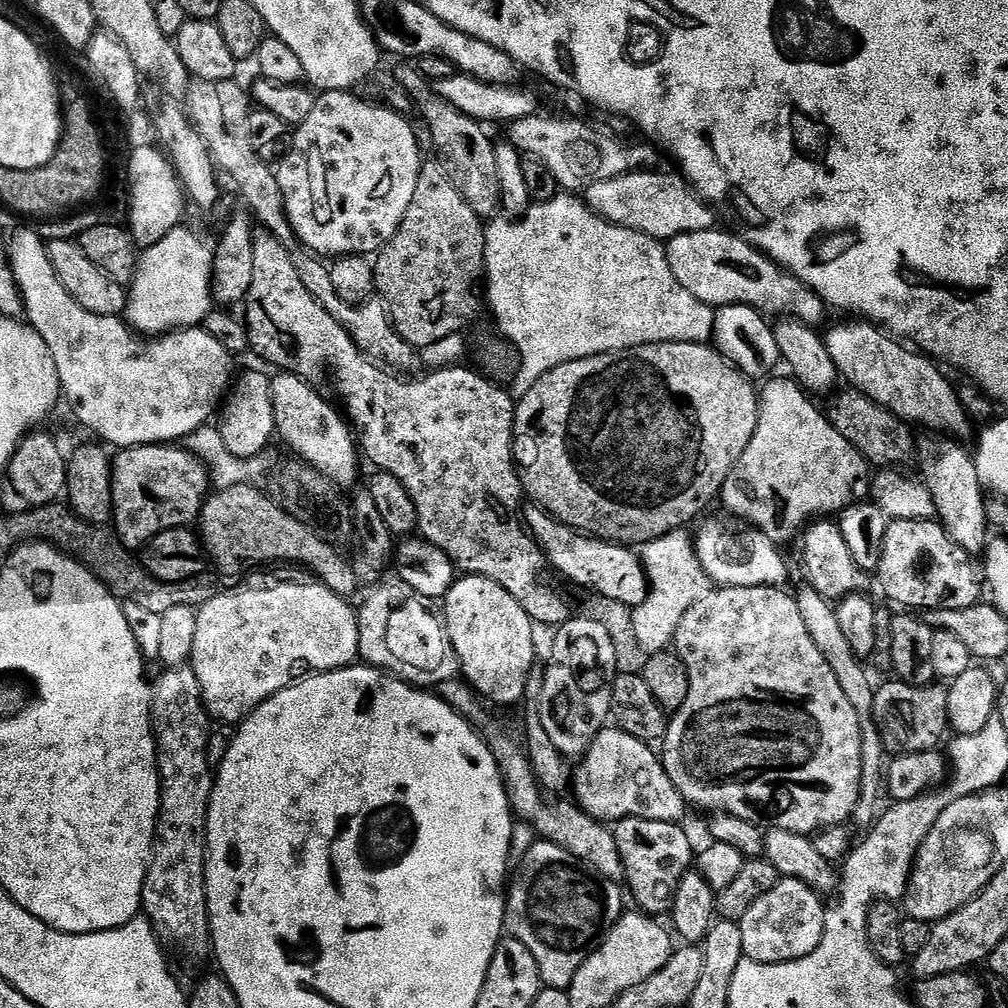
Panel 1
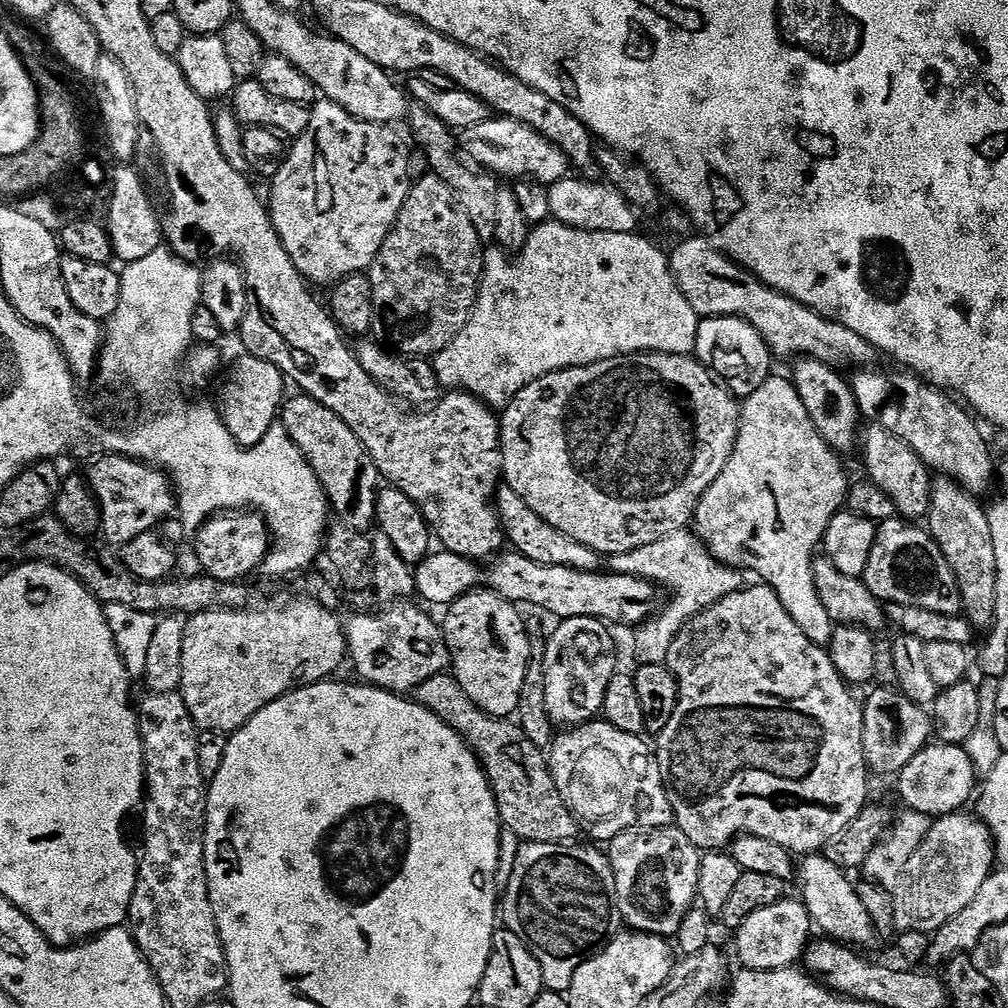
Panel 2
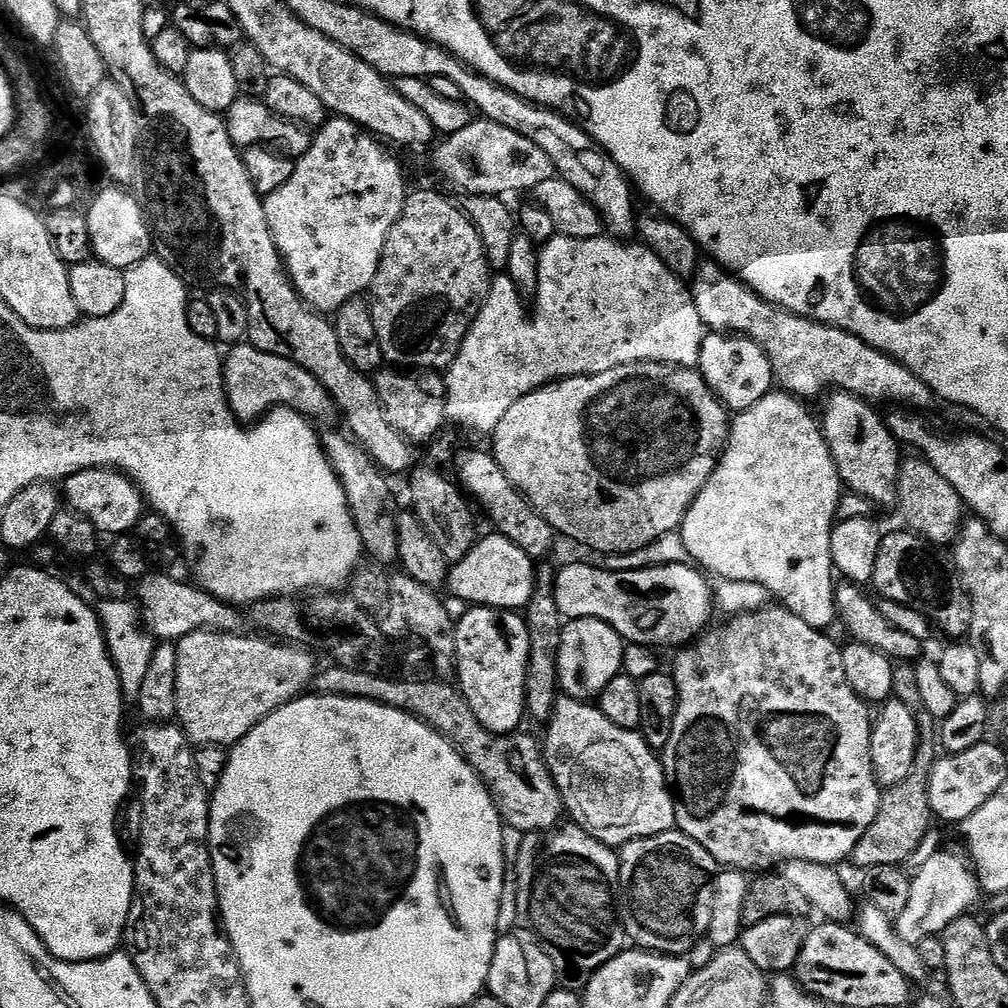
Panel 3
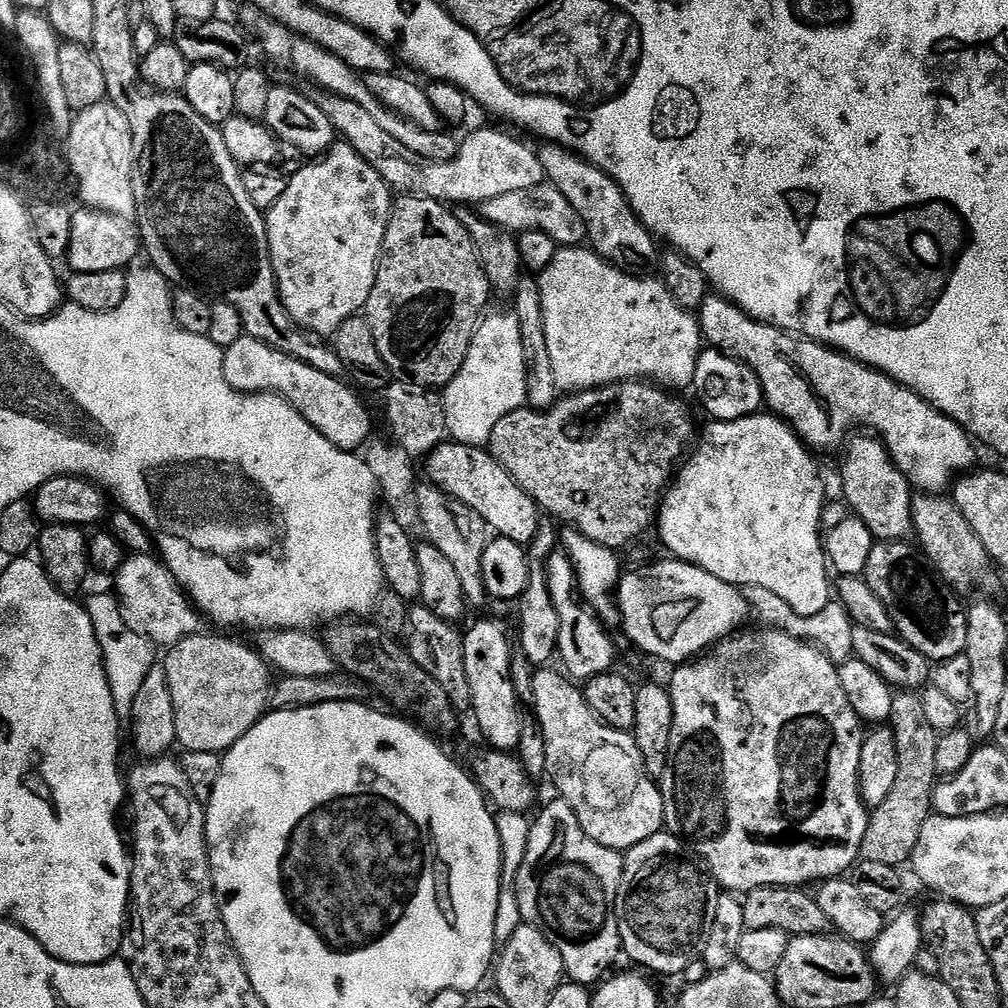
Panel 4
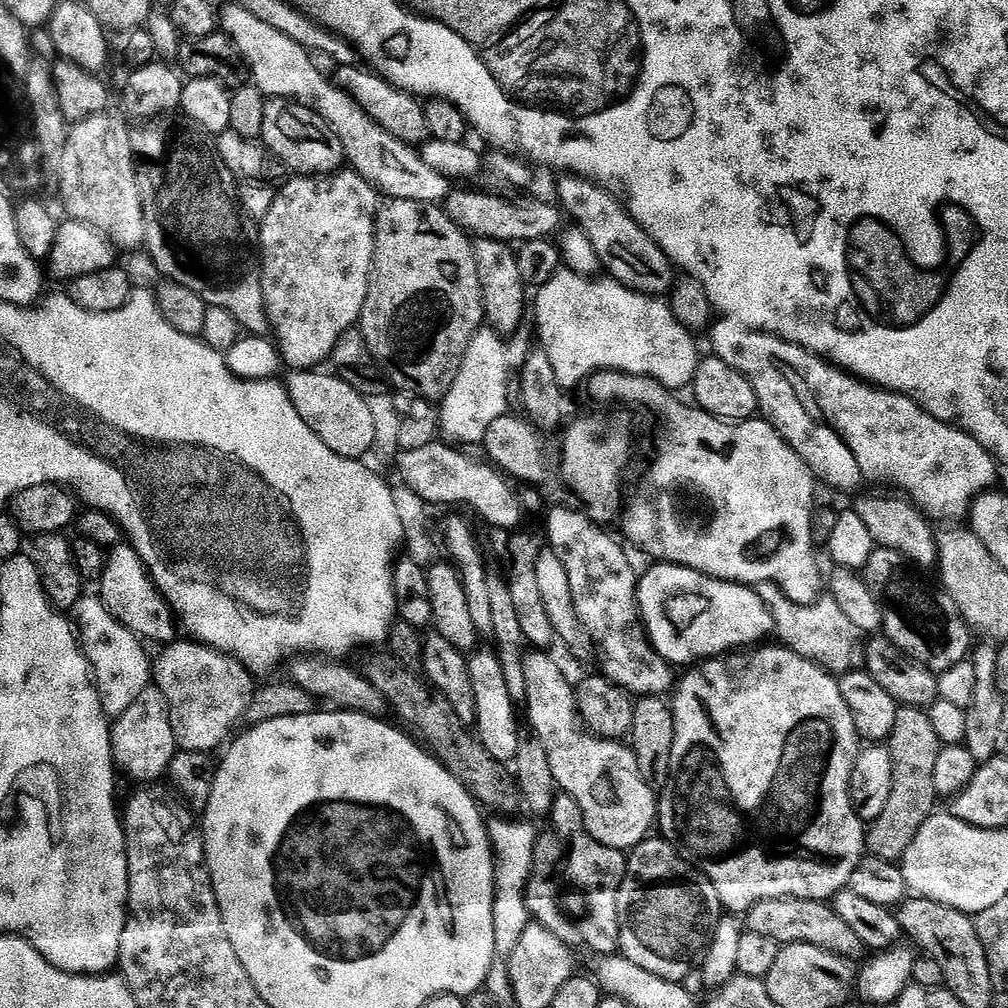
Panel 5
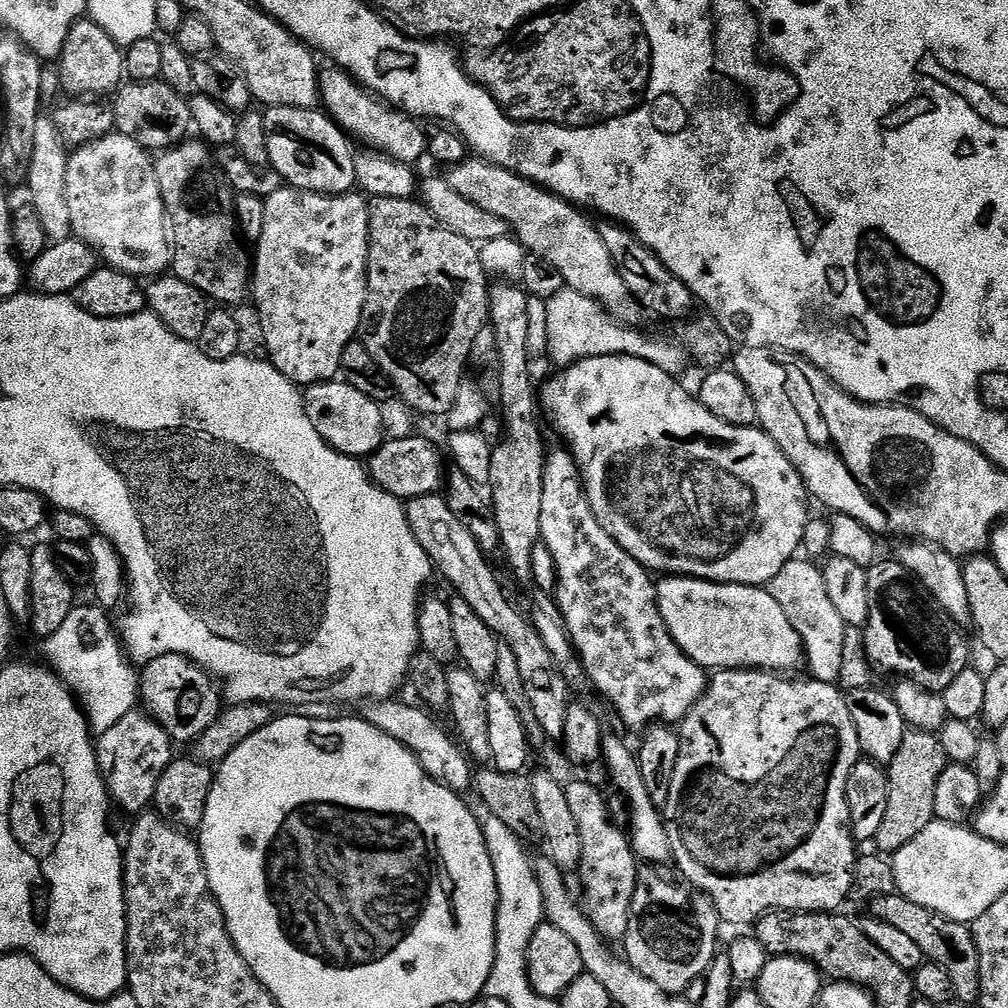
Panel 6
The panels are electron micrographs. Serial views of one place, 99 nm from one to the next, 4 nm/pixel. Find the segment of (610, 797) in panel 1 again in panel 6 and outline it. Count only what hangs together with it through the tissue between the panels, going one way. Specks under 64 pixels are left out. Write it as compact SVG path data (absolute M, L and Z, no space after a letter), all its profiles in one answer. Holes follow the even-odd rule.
M443 495L419 496L409 500L404 504L404 513L410 522L414 538L418 538L418 546L422 546L422 550L426 550L431 558L433 569L439 575L440 572L444 575L445 582L453 588L451 591L474 609L474 614L478 614L478 618L486 622L496 639L513 650L526 695L533 706L539 726L549 741L559 741L564 735L566 710L570 703L569 682L550 658L550 652L543 645L542 638L538 638L538 630L529 617L525 614L523 616L507 600L503 588L499 586L491 566L488 565L489 557L479 548L474 535L454 518Z

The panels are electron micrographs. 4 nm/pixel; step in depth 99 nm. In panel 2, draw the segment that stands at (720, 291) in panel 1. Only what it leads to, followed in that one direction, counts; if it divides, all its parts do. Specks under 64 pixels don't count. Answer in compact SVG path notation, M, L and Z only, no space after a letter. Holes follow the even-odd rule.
M684 238L670 252L672 273L684 291L692 309L702 318L709 316L741 316L754 326L777 357L811 358L831 364L837 370L860 370L877 363L877 349L862 334L854 334L837 320L829 320L794 298L783 296L768 284L763 284L753 272L728 259L708 238Z

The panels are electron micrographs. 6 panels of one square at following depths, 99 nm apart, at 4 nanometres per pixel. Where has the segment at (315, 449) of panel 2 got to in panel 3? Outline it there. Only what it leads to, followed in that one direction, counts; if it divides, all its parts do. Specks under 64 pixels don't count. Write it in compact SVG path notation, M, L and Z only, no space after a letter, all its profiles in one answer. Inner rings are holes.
M341 432L323 434L322 447L324 456L339 476L340 485L344 487L348 509L360 535L361 549L367 555L369 552L373 556L371 559L381 565L394 564L399 554L398 534L396 533L396 516L391 506L388 505L392 500L392 492L388 489L389 477L385 475L380 465L356 443L355 439Z

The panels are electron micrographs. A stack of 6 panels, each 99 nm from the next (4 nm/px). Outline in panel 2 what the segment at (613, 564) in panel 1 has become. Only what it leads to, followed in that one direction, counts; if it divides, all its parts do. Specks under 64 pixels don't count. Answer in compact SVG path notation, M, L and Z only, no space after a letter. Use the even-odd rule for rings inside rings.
M504 486L499 489L498 507L511 547L515 551L521 552L526 558L546 566L566 566L583 572L595 572L601 567L601 553L582 546L582 542L574 542L574 538L562 534L562 530L550 526L550 522L546 522L538 514L534 514L534 510L530 510L528 503L512 488Z

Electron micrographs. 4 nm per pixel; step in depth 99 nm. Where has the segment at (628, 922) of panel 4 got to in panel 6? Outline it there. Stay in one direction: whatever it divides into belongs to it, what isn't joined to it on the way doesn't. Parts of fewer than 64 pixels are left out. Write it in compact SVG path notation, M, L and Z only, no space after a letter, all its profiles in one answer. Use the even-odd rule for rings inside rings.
M644 866L636 873L636 893L630 906L630 926L622 947L627 963L650 978L668 996L683 997L692 983L699 981L718 955L716 939L722 921L714 902L704 892L687 883L675 884L656 866Z

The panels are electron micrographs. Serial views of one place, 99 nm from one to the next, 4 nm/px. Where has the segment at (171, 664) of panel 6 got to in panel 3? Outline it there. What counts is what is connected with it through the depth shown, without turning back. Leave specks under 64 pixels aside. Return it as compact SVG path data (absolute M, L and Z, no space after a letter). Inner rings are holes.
M201 630L186 634L176 644L178 670L175 719L193 745L234 746L254 725L262 723L269 714L277 712L284 704L297 699L316 675L318 663L306 649L300 648L304 646L281 642L276 638L265 638L263 635L248 635Z

